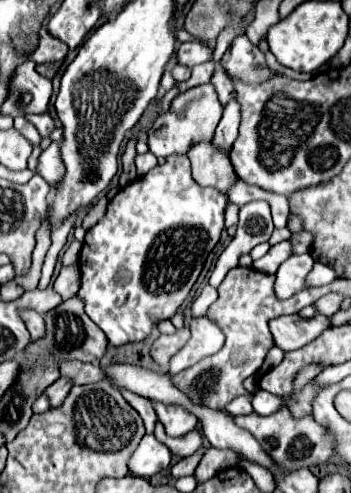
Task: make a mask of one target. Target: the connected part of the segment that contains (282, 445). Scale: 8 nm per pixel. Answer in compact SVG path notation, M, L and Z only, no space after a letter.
M307 365L307 369L301 369L295 375L293 391L289 395L281 397L281 409L275 411L273 415L261 417L257 413L251 413L251 415L235 417L235 425L239 425L241 429L247 429L263 445L263 451L271 453L271 461L275 461L275 465L279 465L279 473L283 473L283 469L301 469L301 467L311 467L311 465L323 465L335 457L335 437L331 437L331 433L327 433L327 429L323 429L323 425L319 425L311 415L295 419L293 413L287 409L289 397L301 393L301 389L309 383L309 379L315 379L323 369L325 369L325 365Z

